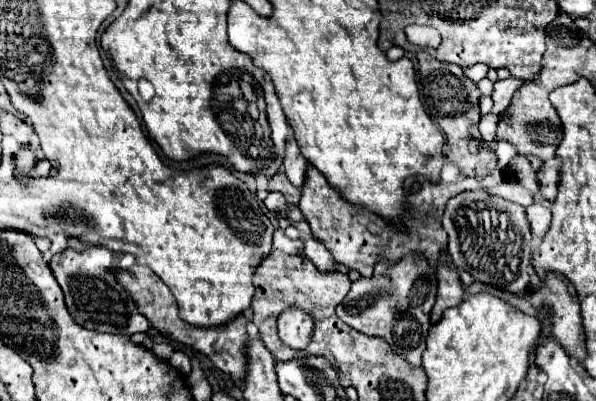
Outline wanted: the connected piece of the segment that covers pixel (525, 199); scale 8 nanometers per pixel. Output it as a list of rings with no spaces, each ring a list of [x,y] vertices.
[[[503,181],[503,183],[495,185],[495,187],[491,187],[489,193],[495,195],[495,197],[503,197],[503,199],[521,203],[521,205],[525,205],[525,207],[529,207],[529,205],[533,203],[533,195],[531,195],[525,187],[521,187],[519,183],[517,183],[517,185],[511,185],[511,183]]]

